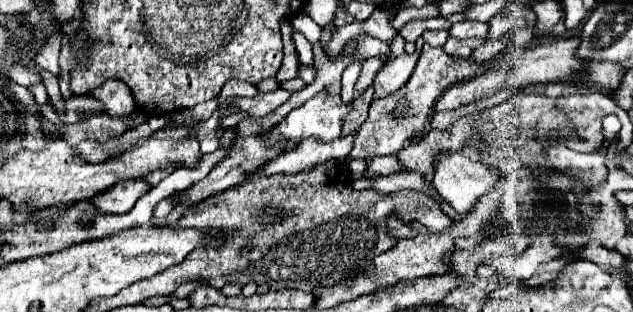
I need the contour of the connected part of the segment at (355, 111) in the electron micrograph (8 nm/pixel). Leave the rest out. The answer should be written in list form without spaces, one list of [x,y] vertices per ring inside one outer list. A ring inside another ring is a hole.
[[[370,86],[370,88],[366,88],[366,92],[360,98],[354,100],[352,110],[344,116],[346,120],[342,120],[342,134],[352,134],[362,126],[362,122],[368,116],[368,108],[370,108],[372,98],[374,98],[374,88]]]

